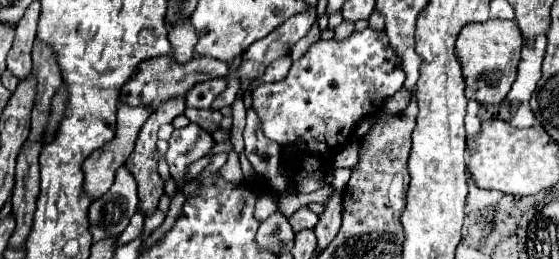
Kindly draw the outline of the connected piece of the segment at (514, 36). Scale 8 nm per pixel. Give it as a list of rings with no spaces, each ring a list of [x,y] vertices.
[[[489,19],[485,23],[465,25],[457,39],[457,57],[463,63],[465,75],[465,95],[467,99],[477,99],[483,105],[501,103],[517,75],[517,65],[521,61],[523,39],[515,21]]]

